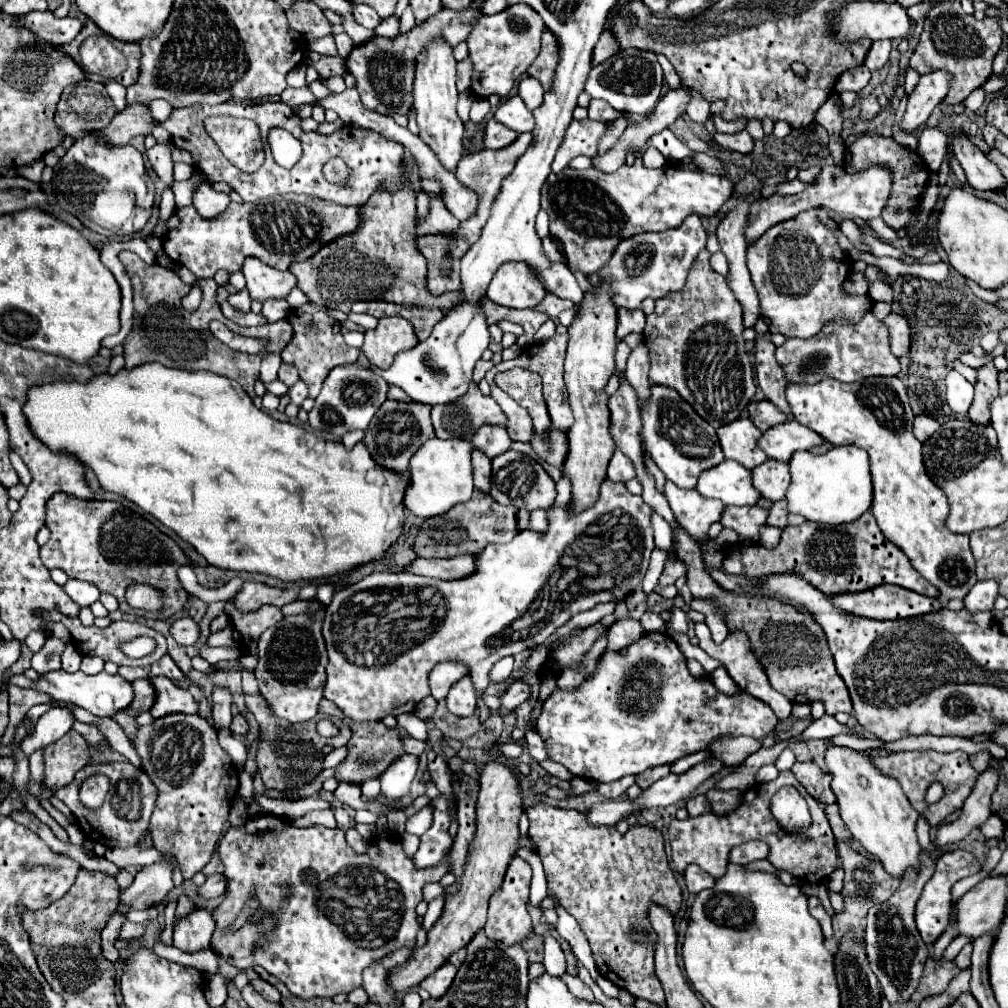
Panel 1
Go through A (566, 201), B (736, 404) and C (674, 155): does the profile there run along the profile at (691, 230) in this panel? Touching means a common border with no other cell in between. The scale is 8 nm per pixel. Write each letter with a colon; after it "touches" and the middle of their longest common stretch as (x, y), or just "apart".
A: touches (646, 232)
B: touches (684, 281)
C: apart

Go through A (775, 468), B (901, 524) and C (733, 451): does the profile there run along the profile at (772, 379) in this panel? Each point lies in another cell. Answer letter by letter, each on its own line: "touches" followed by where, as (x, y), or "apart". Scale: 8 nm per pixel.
A: apart
B: touches (787, 401)
C: apart

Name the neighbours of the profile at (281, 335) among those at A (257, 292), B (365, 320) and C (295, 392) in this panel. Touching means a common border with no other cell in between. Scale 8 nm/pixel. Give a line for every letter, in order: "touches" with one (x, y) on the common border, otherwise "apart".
A: apart
B: apart
C: apart

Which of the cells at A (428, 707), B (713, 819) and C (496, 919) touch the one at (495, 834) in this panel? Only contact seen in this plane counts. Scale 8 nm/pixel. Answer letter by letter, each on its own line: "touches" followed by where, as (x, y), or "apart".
A: apart
B: apart
C: touches (494, 892)

